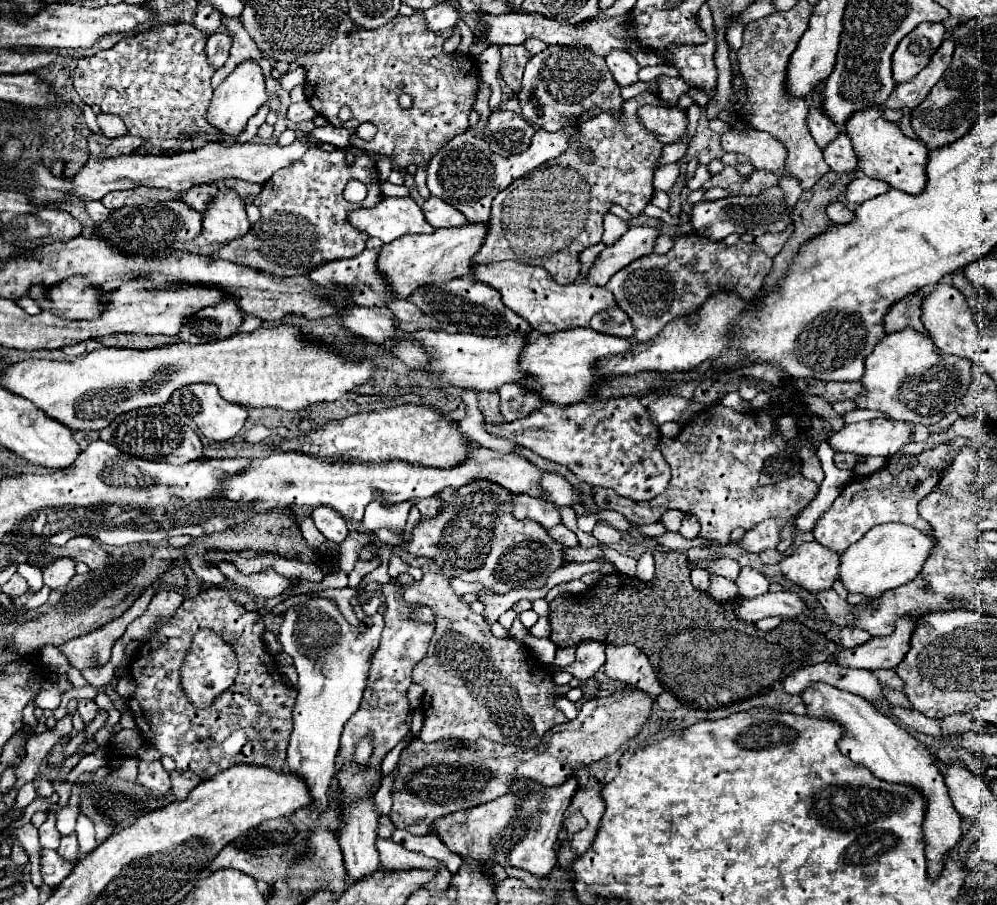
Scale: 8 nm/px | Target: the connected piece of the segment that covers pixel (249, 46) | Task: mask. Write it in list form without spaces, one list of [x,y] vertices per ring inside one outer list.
[[[223,17],[223,25],[225,29],[229,31],[229,35],[233,37],[233,47],[231,47],[231,55],[225,63],[223,69],[218,69],[211,80],[211,86],[215,90],[219,84],[243,61],[243,59],[253,59],[253,61],[259,61],[261,63],[261,69],[265,72],[265,85],[266,90],[270,92],[276,92],[274,86],[274,79],[271,77],[272,67],[269,61],[259,53],[257,45],[251,41],[249,33],[245,31],[245,27],[241,25],[241,21],[237,17]]]

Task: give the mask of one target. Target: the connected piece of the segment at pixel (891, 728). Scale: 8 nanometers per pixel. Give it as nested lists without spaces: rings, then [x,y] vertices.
[[[815,683],[803,691],[803,703],[807,705],[807,715],[817,719],[829,719],[843,727],[843,737],[839,739],[839,751],[851,761],[867,767],[877,779],[887,783],[905,783],[921,795],[925,795],[925,819],[923,819],[923,839],[925,839],[925,857],[927,857],[927,873],[929,879],[937,879],[945,867],[945,857],[953,851],[957,841],[963,835],[961,815],[953,809],[953,803],[947,795],[947,787],[943,775],[935,765],[935,755],[919,743],[913,735],[901,729],[893,719],[879,713],[867,699],[835,689],[833,685]]]

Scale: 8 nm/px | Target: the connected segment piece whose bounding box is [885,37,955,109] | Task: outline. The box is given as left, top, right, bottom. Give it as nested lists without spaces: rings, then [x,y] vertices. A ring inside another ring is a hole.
[[[947,37],[943,41],[943,45],[937,49],[937,53],[933,55],[933,59],[929,61],[929,65],[919,75],[915,75],[911,81],[901,83],[893,89],[885,107],[889,107],[889,109],[915,109],[929,95],[931,87],[941,79],[943,71],[951,63],[953,47],[955,47],[953,39]]]

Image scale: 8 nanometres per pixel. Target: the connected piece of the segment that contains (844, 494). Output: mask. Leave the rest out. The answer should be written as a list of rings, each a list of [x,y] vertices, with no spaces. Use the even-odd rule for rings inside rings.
[[[943,443],[937,449],[925,451],[913,459],[889,459],[889,465],[885,469],[873,473],[871,477],[861,477],[851,481],[841,491],[833,507],[817,521],[817,527],[813,531],[815,541],[837,553],[843,553],[849,545],[857,543],[871,527],[889,521],[907,523],[919,531],[933,533],[931,525],[919,517],[917,505],[941,479],[947,453],[949,447],[947,443]]]

